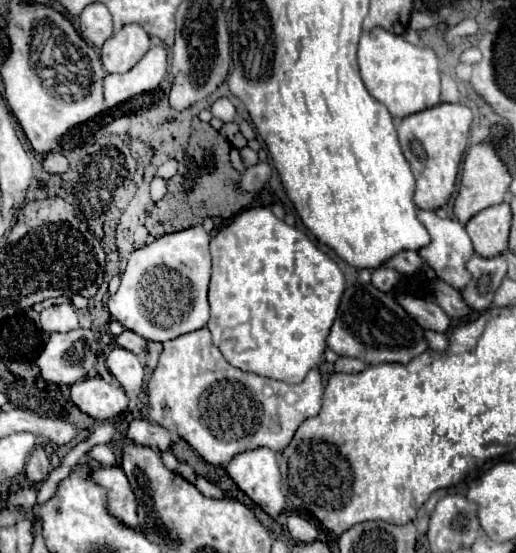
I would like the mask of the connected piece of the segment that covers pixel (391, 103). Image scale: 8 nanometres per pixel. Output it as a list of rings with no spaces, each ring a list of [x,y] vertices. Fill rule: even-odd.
[[[374,28],[372,32],[362,32],[358,46],[358,66],[370,96],[384,104],[390,116],[396,120],[440,104],[440,68],[438,58],[430,48],[408,44],[402,36]]]

